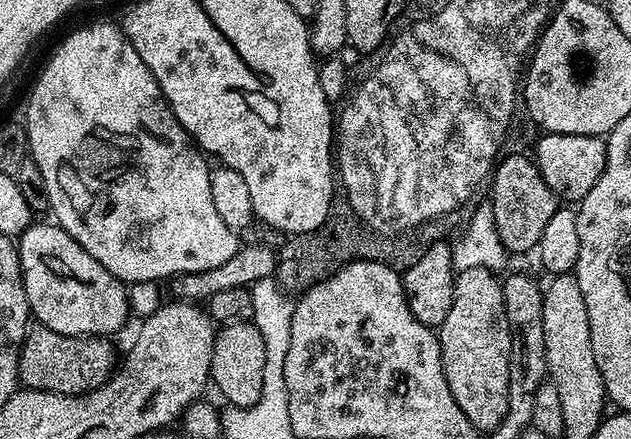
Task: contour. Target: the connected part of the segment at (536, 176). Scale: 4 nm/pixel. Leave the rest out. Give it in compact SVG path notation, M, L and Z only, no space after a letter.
M520 153L501 156L490 177L490 204L494 211L494 227L498 231L498 239L502 239L504 248L509 254L524 253L527 249L535 250L542 239L542 231L558 208L558 198L546 187L542 175L538 171L535 160L531 156L523 157Z

